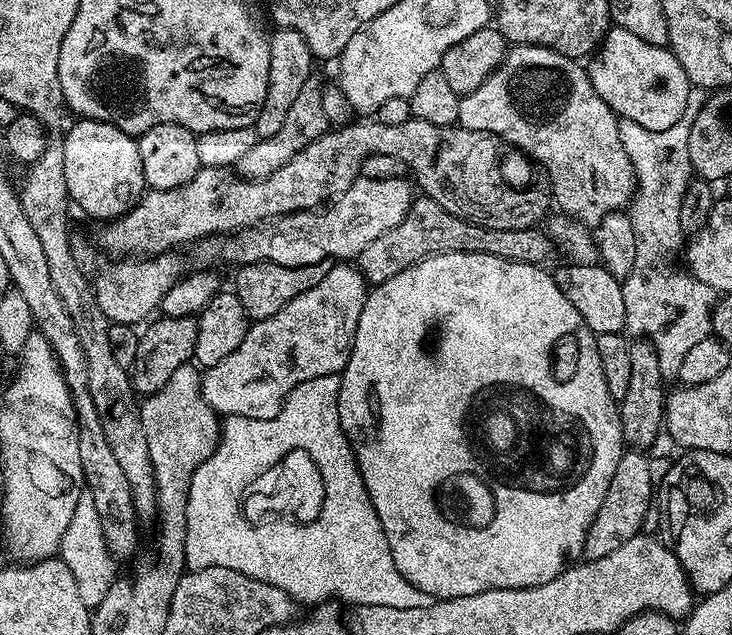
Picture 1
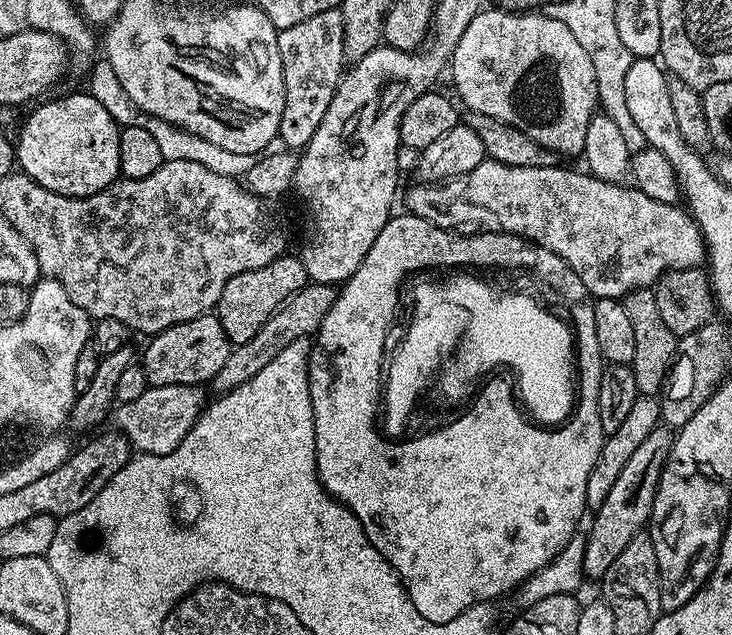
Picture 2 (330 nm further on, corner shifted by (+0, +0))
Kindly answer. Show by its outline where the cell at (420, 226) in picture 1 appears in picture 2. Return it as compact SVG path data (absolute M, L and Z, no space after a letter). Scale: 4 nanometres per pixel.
M310 282L305 288L298 290L298 294L290 297L288 303L283 304L264 323L262 330L258 330L258 334L254 334L254 338L250 338L250 342L242 342L233 347L222 370L218 370L218 374L210 382L213 393L223 394L242 386L242 382L250 382L250 378L254 378L254 374L258 374L258 370L264 369L269 362L274 362L274 358L278 354L282 354L282 350L286 350L286 346L290 346L290 342L294 342L294 338L315 334L320 329L320 324L326 318L326 314L330 312L330 306L334 306L336 294L337 289L331 284Z

